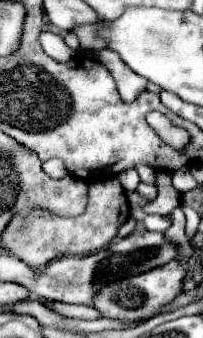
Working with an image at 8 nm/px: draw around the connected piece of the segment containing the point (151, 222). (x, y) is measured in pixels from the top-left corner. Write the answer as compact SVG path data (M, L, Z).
M138 209L138 211L134 211L134 217L138 219L138 221L142 221L144 225L146 225L146 229L150 229L150 231L160 231L160 233L164 233L168 227L170 227L170 217L162 217L162 215L144 215L142 213L142 209Z

